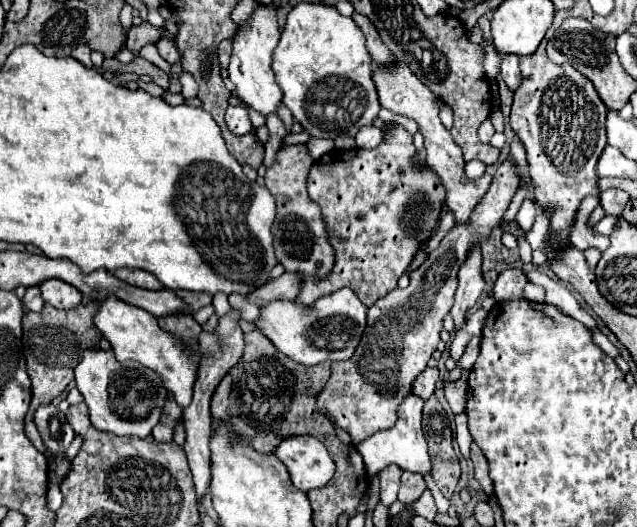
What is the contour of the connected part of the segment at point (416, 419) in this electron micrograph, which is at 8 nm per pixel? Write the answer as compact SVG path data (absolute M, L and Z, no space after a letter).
M409 394L397 410L397 424L393 428L377 432L377 434L373 434L373 438L357 444L357 450L361 448L365 468L371 476L381 472L389 464L397 464L403 470L419 472L419 474L431 472L431 458L427 454L427 442L425 442L423 430L421 430L421 408L423 408L423 400L415 394Z

